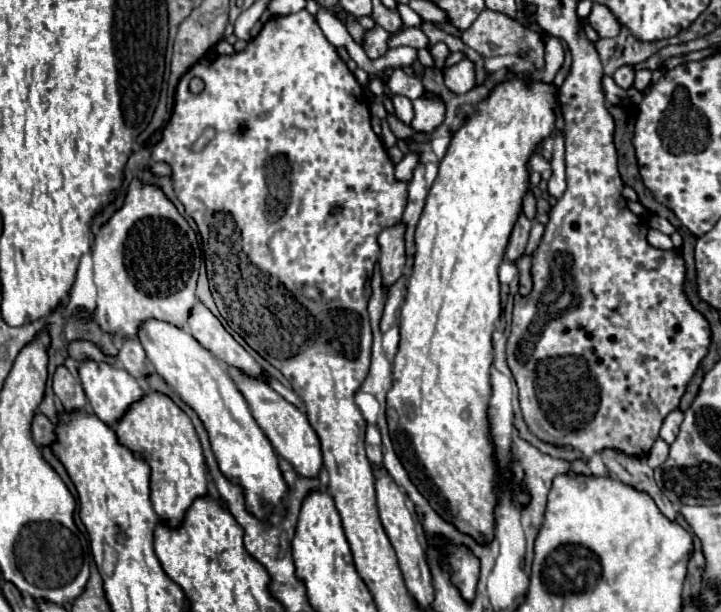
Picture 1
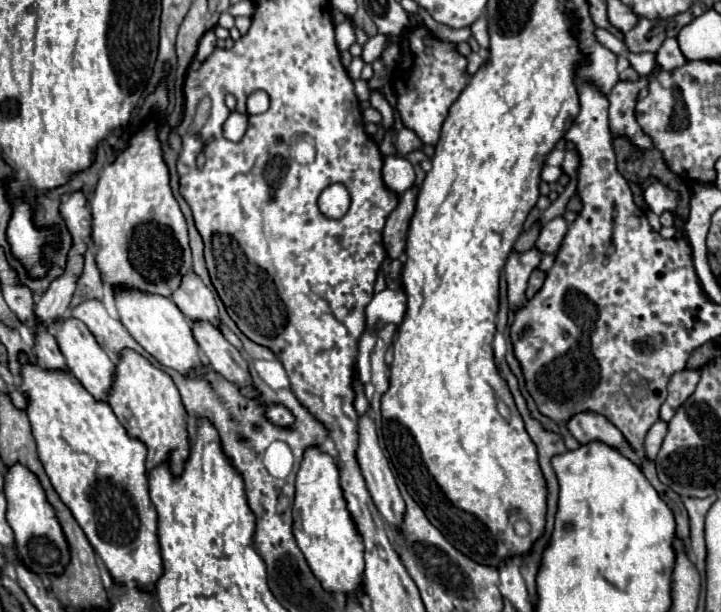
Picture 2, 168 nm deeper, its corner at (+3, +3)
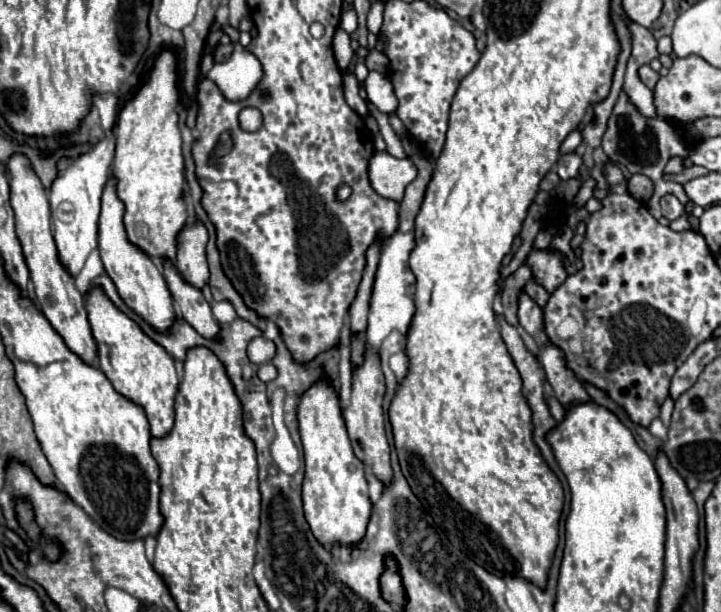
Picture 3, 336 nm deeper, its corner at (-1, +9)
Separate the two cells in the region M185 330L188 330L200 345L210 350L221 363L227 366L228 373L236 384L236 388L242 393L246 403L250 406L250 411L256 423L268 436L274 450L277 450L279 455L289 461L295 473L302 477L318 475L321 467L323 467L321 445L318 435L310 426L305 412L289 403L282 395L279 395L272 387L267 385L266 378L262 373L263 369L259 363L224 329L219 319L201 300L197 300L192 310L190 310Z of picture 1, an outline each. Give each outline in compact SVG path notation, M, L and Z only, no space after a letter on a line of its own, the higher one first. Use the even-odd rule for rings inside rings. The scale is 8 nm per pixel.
M197 300L190 310L185 330L225 366L238 367L238 370L245 371L247 375L266 381L259 363L224 329L219 319L201 300Z
M227 366L227 370L236 384L236 388L242 393L246 403L250 406L250 411L256 423L268 436L274 450L277 450L279 455L289 461L290 466L294 468L297 475L302 477L315 477L315 475L318 475L321 467L323 467L321 445L318 435L310 426L305 412L289 403L259 377L247 375L245 371L238 370L238 367L234 366Z

